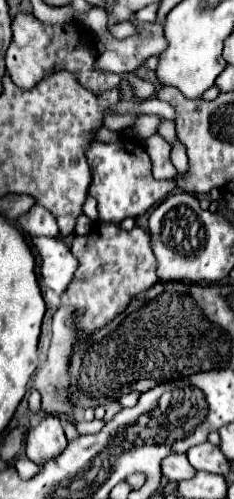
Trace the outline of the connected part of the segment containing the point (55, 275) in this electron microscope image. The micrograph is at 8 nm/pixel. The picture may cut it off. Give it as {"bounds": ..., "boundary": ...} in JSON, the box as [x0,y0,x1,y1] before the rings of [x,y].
{"bounds":[32,237,78,295],"boundary":[[[34,237],[32,243],[42,259],[40,275],[44,279],[44,285],[58,295],[64,293],[68,283],[74,279],[78,259],[72,255],[70,247],[60,237]]]}

